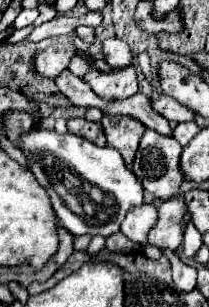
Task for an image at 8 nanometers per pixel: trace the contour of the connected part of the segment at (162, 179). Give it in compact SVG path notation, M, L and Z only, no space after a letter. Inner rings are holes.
M147 130L143 134L133 162L133 172L137 172L137 178L143 184L143 188L155 198L169 200L177 196L181 184L185 182L185 174L181 172L181 166L179 166L181 152L183 152L183 146L173 136L163 136L163 134L157 134L155 130Z

